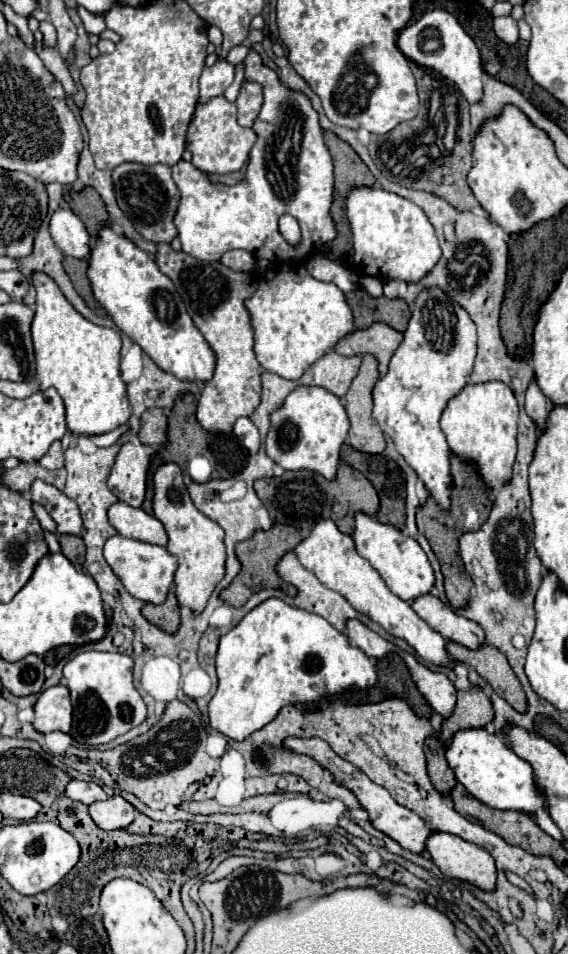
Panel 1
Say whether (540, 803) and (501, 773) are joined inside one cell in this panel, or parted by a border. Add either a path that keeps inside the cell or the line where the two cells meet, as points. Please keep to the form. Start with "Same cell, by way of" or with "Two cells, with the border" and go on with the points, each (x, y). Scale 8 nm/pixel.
Same cell, by way of (513, 792)

